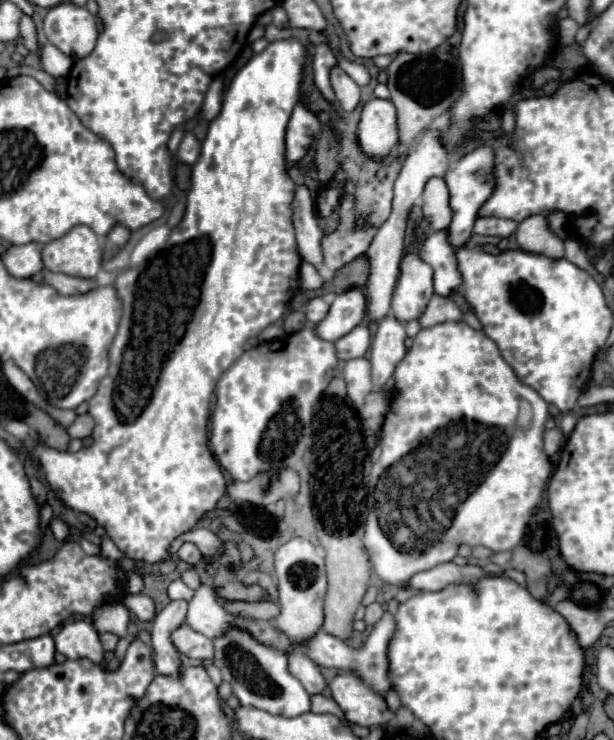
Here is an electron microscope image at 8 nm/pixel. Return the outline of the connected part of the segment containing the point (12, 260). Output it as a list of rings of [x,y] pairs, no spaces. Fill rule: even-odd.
[[[24,244],[24,246],[10,246],[2,260],[8,272],[16,278],[32,278],[34,274],[42,272],[42,246],[40,244]]]

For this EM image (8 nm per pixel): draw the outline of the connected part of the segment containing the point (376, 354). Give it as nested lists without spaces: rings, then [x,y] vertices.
[[[386,316],[378,324],[378,332],[370,346],[370,364],[372,364],[372,382],[376,390],[392,376],[396,364],[404,358],[406,352],[406,328],[404,324],[394,318]]]

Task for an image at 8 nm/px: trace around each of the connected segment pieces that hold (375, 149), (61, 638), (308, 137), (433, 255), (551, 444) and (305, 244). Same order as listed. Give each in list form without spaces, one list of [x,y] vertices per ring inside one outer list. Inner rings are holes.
[[[372,98],[364,104],[358,126],[358,144],[376,160],[388,156],[398,144],[396,108],[390,100]]]
[[[88,620],[66,622],[54,636],[54,642],[56,642],[56,652],[64,654],[70,660],[88,658],[96,664],[104,660],[104,650],[98,640],[98,632],[94,624]]]
[[[304,102],[296,104],[286,132],[288,166],[294,166],[302,160],[302,156],[306,154],[318,132],[320,132],[318,116]]]
[[[432,232],[420,250],[424,262],[434,268],[434,292],[440,296],[450,296],[460,292],[462,288],[462,274],[456,266],[456,256],[452,246],[446,240],[446,232]]]
[[[552,428],[552,430],[546,430],[544,432],[544,450],[548,456],[554,456],[558,450],[560,450],[560,430],[558,428]]]
[[[298,186],[294,202],[294,228],[296,228],[296,242],[298,242],[298,252],[300,258],[308,264],[312,264],[316,270],[324,266],[324,256],[322,256],[322,230],[318,226],[316,214],[314,214],[314,202],[306,186]]]

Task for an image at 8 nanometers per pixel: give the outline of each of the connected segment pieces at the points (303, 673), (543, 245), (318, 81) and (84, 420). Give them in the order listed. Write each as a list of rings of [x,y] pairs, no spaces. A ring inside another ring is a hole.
[[[300,650],[292,652],[292,656],[288,656],[288,668],[290,672],[302,682],[304,690],[314,696],[314,694],[322,694],[326,688],[326,680],[320,672],[320,668],[316,664],[312,664],[312,660],[304,658],[304,654]]]
[[[540,214],[518,224],[516,242],[526,252],[544,254],[548,258],[564,258],[564,242],[548,230],[546,218]]]
[[[320,44],[320,46],[316,46],[314,48],[314,52],[312,52],[312,72],[314,72],[314,86],[324,94],[324,98],[328,98],[330,102],[332,102],[332,98],[330,98],[330,78],[328,78],[328,72],[330,72],[330,68],[332,68],[332,64],[336,64],[336,58],[334,58],[334,54],[332,54],[332,50],[326,46],[326,44]]]
[[[84,414],[74,420],[74,424],[68,428],[68,434],[72,438],[88,438],[92,430],[94,430],[94,418],[90,414]]]

